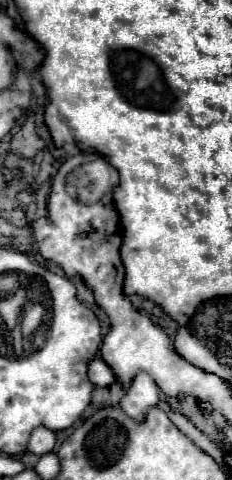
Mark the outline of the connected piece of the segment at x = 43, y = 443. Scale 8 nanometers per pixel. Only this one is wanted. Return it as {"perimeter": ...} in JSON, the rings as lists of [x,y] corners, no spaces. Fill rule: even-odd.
{"perimeter":[[[37,427],[31,433],[27,451],[35,453],[35,455],[45,455],[45,453],[51,453],[53,447],[55,447],[55,433],[49,431],[49,429],[45,429],[45,427]]]}

